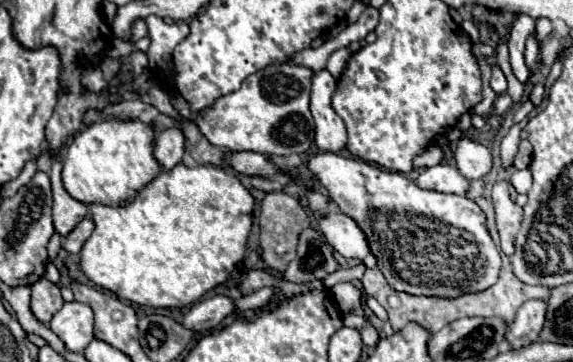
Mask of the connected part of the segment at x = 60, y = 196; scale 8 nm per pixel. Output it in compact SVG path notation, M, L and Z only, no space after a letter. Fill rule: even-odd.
M55 161L51 167L51 185L53 185L53 223L55 231L61 237L67 237L77 223L87 215L87 207L79 201L75 201L61 183L61 163Z

